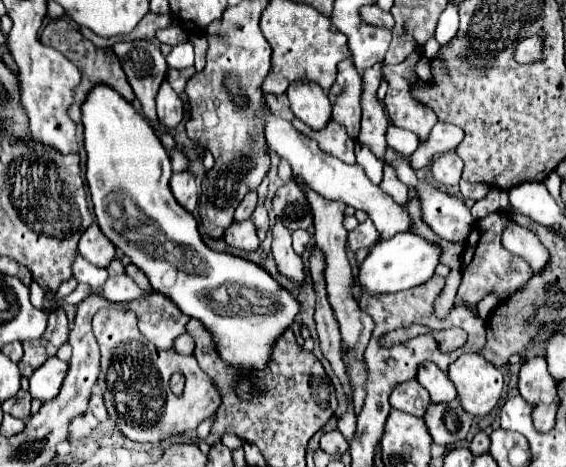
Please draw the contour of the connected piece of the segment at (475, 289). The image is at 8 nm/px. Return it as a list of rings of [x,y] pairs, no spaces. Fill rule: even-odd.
[[[503,211],[503,213],[491,213],[483,219],[477,221],[477,245],[473,249],[465,249],[463,251],[463,277],[461,277],[461,285],[457,291],[457,299],[469,307],[475,307],[475,303],[487,293],[487,291],[497,291],[497,293],[505,293],[505,291],[519,291],[521,287],[527,285],[527,281],[533,277],[533,271],[529,267],[527,261],[517,257],[515,253],[507,251],[501,245],[501,235],[505,231],[505,225],[511,221],[511,217]]]

